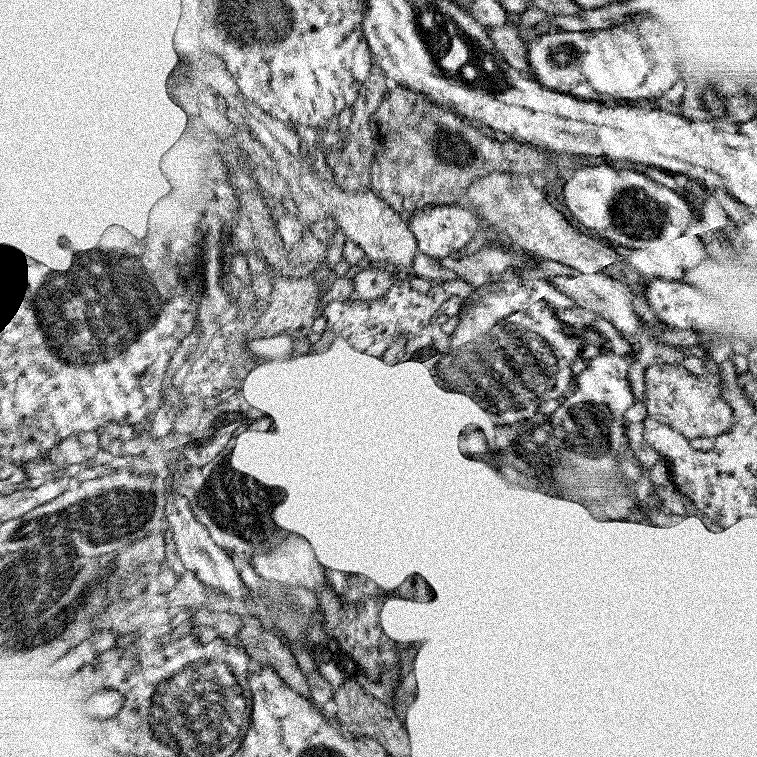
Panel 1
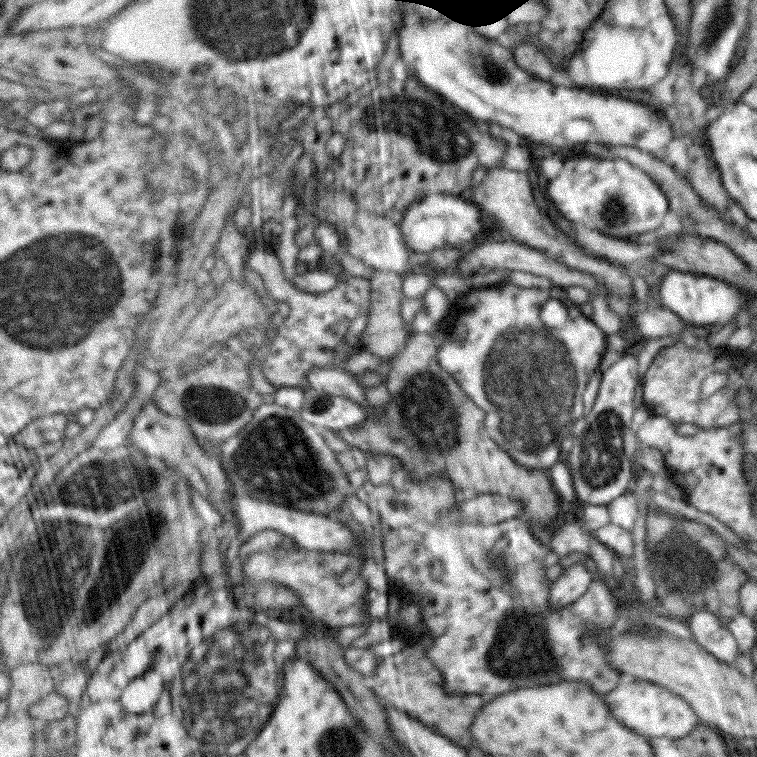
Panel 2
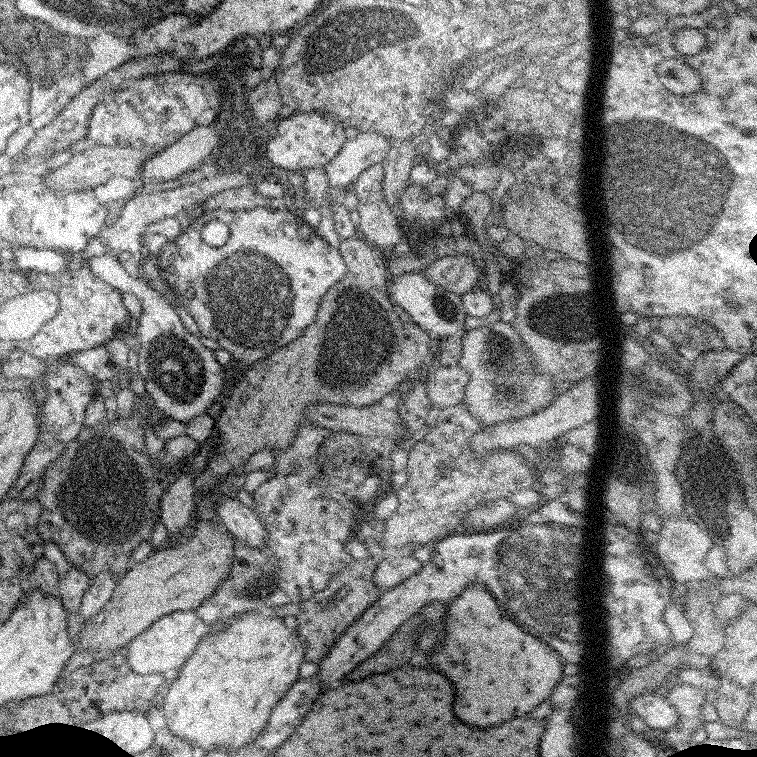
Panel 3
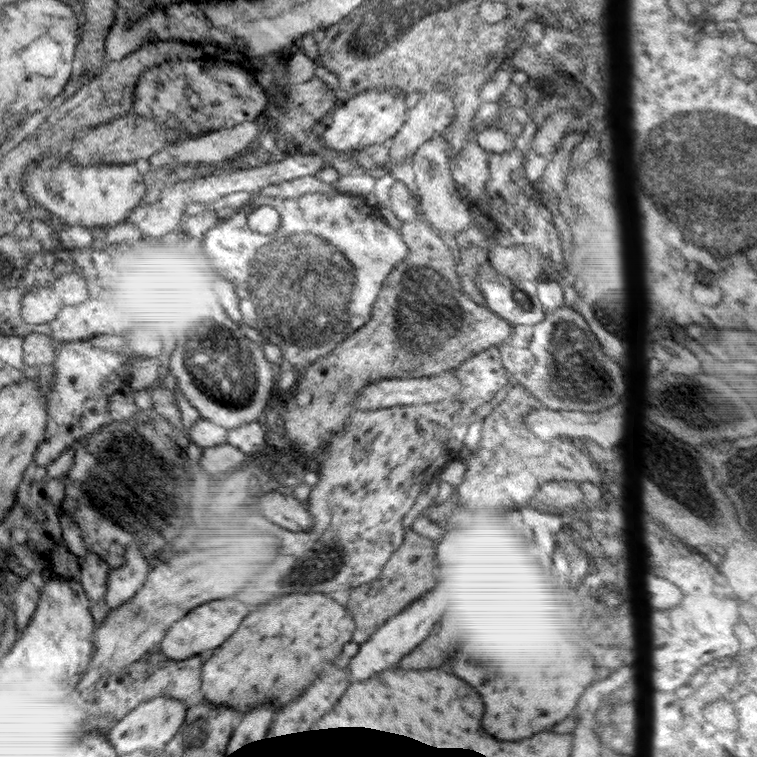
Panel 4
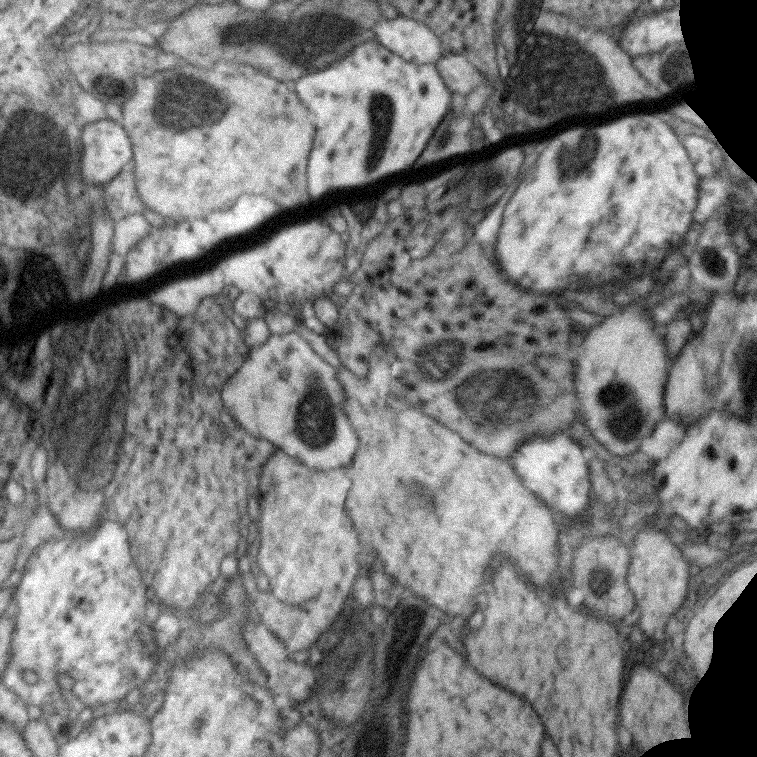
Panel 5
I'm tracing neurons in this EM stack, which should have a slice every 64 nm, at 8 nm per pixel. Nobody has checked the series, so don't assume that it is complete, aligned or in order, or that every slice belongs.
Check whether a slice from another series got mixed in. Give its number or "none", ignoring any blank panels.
5

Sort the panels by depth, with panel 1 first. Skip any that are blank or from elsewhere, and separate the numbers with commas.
1, 2, 4, 3

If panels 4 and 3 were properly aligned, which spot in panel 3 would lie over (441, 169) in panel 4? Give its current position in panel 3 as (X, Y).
(377, 196)

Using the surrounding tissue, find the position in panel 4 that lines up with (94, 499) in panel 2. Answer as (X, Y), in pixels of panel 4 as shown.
(706, 420)

